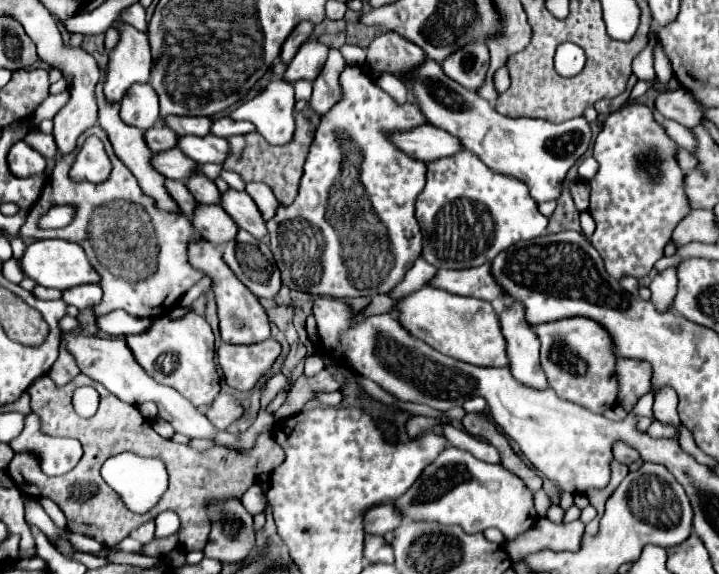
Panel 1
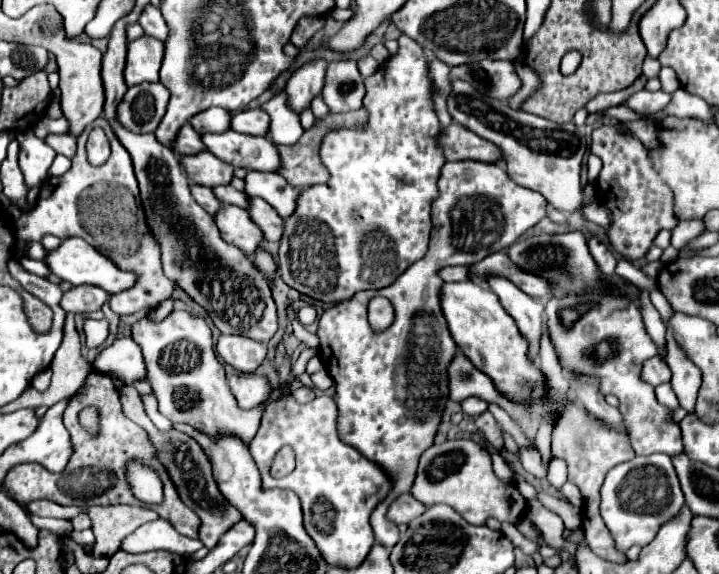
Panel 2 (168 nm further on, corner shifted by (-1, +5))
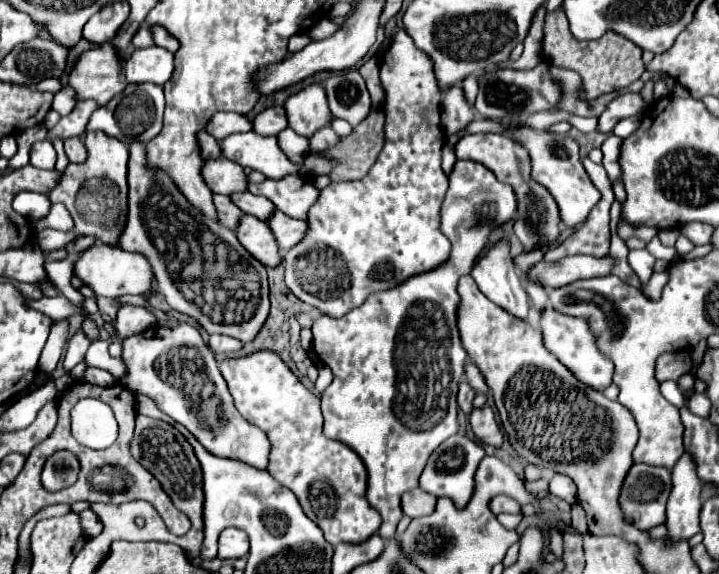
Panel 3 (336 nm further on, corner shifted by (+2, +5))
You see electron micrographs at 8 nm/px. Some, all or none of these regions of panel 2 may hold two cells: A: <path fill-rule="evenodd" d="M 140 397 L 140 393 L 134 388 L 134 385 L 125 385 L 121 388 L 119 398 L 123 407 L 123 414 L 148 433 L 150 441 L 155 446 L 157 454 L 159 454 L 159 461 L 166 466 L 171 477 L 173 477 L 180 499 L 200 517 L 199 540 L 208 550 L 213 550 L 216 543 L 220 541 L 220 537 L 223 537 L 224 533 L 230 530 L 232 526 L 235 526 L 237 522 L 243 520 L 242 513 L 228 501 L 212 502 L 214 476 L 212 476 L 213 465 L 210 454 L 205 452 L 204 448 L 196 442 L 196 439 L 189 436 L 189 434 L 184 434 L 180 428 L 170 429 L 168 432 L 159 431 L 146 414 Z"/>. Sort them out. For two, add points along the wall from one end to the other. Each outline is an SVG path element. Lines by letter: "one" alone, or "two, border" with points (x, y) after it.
A: one

